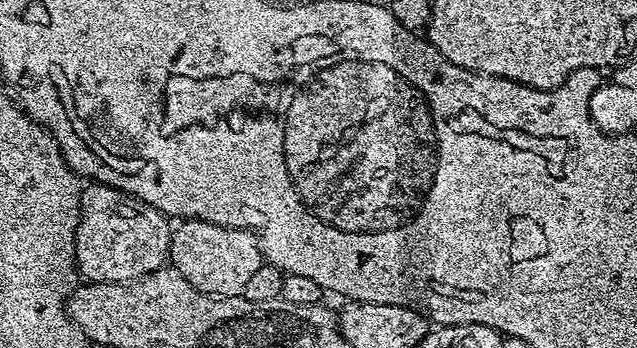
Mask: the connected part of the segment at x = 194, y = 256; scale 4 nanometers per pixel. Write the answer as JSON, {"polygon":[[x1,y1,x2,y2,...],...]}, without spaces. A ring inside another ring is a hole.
{"polygon":[[184,219,179,222,176,234,170,237,171,264,198,291,210,297,238,297,243,294,247,280,262,263,262,254,255,236,247,229,228,229,224,225,211,225,209,221]]}

